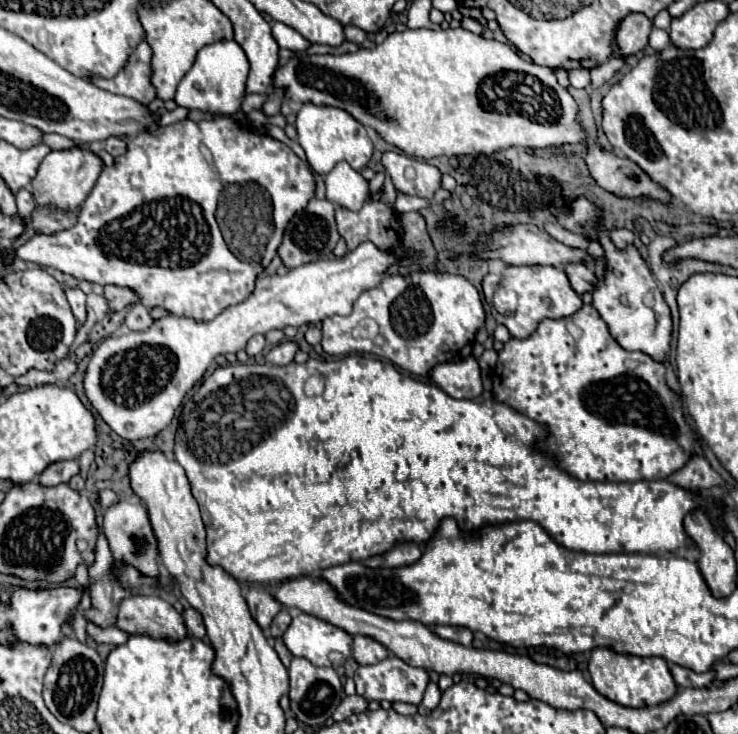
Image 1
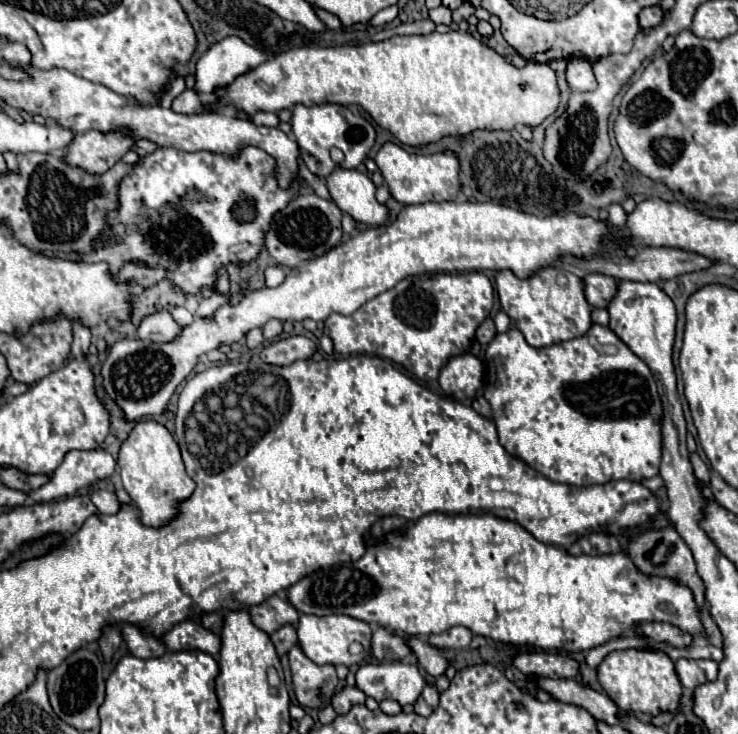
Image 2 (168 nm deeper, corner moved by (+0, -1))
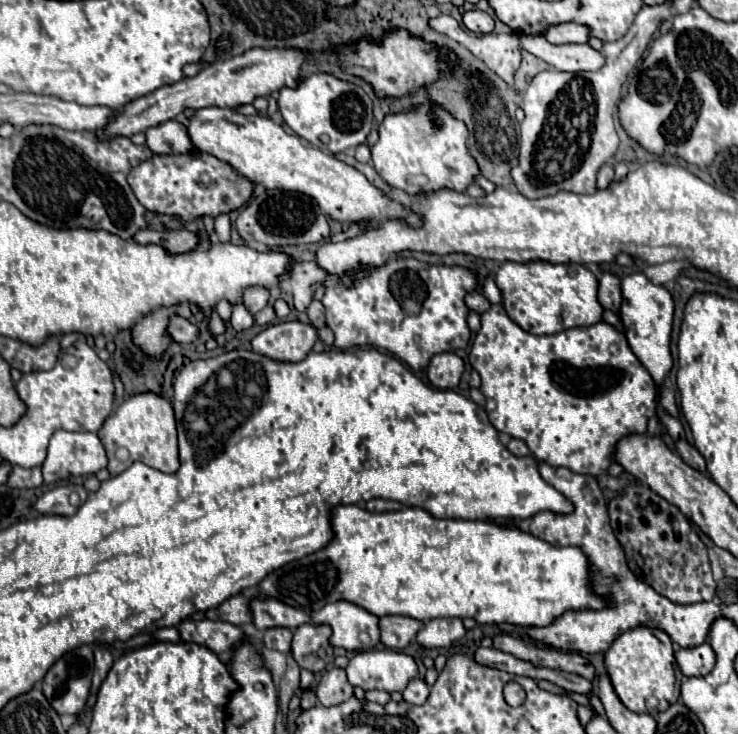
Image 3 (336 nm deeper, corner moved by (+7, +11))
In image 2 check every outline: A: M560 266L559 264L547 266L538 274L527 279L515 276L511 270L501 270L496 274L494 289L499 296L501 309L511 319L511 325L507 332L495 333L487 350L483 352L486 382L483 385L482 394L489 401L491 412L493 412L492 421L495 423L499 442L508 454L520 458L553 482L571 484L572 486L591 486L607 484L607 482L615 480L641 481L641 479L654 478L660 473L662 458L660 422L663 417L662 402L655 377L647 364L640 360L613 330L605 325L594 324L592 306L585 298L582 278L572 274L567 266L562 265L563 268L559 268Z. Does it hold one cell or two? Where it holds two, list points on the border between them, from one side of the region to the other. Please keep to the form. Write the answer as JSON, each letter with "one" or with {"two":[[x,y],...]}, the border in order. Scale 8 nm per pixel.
{"A":{"two":[[593,323],[583,335],[543,347],[535,347],[528,343],[522,333],[511,325]]}}

